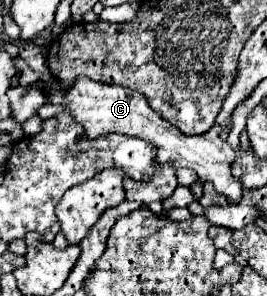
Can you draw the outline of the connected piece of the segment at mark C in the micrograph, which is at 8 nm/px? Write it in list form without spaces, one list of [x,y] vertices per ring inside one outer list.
[[[78,77],[72,89],[62,91],[60,85],[46,87],[48,89],[48,101],[50,103],[62,103],[66,109],[74,115],[74,119],[86,129],[86,135],[90,139],[106,137],[108,133],[122,133],[140,137],[144,141],[150,141],[156,147],[156,163],[170,163],[172,167],[188,167],[194,169],[202,183],[212,183],[214,189],[222,195],[226,195],[232,203],[240,201],[242,197],[242,185],[232,175],[232,161],[234,161],[234,149],[228,145],[228,131],[220,125],[214,125],[208,133],[188,137],[180,133],[174,125],[164,121],[158,113],[154,113],[148,105],[148,101],[132,89],[116,87],[116,85],[104,85],[96,83],[88,77]]]

